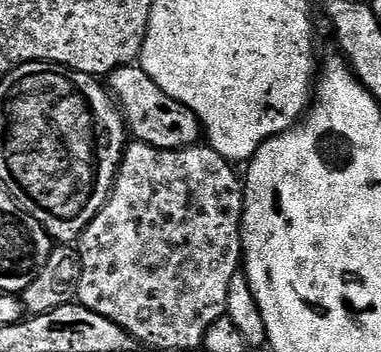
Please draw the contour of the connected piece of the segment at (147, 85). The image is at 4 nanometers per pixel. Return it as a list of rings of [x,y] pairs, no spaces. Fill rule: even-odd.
[[[138,64],[123,65],[114,69],[109,74],[109,92],[117,102],[120,113],[130,136],[136,142],[144,145],[152,145],[158,149],[190,149],[192,145],[198,145],[201,141],[201,126],[199,120],[189,107],[177,103]]]

